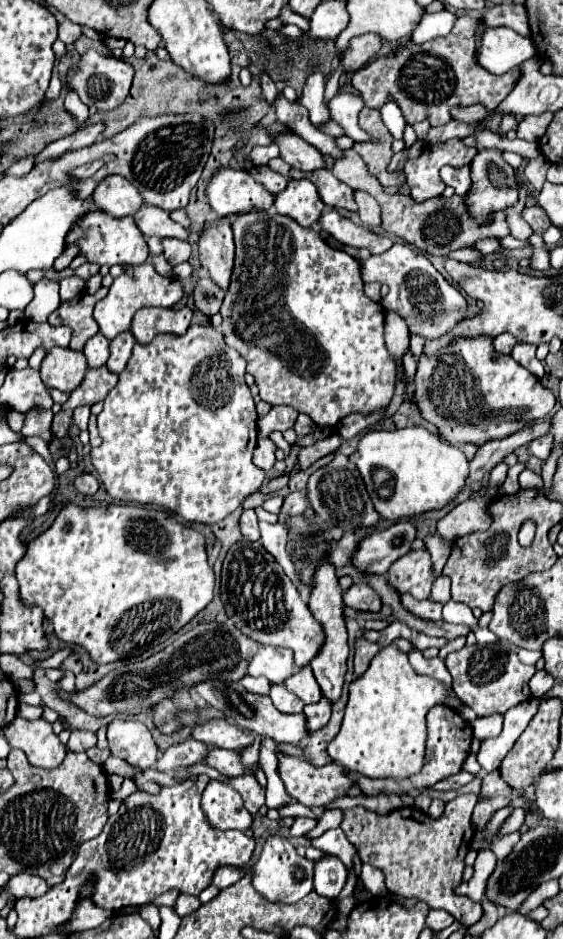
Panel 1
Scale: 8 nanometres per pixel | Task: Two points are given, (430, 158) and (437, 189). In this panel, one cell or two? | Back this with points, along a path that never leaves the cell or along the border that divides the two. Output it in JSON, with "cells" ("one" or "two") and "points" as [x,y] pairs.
{"cells":"one","points":[[420,175]]}

